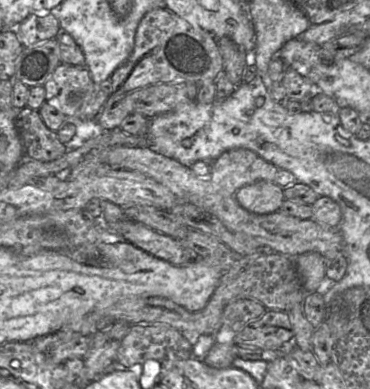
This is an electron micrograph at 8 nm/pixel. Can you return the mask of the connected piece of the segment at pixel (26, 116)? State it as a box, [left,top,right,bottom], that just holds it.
[16,106,67,162]

